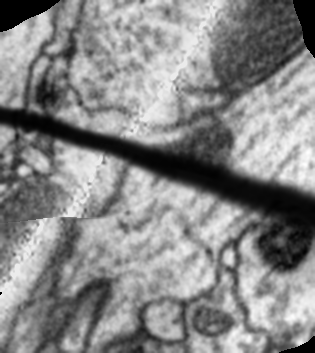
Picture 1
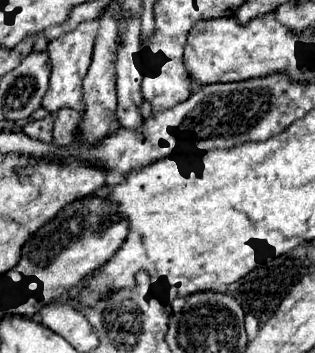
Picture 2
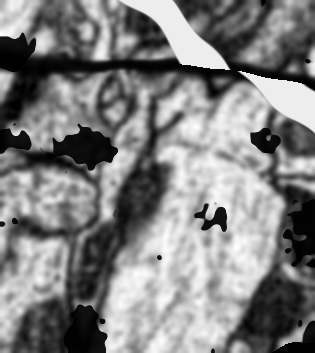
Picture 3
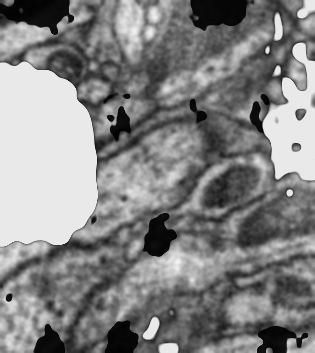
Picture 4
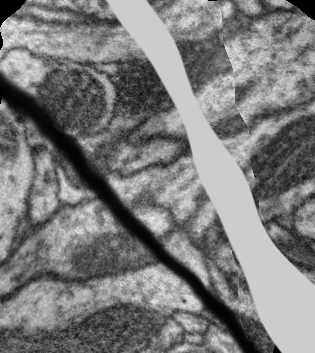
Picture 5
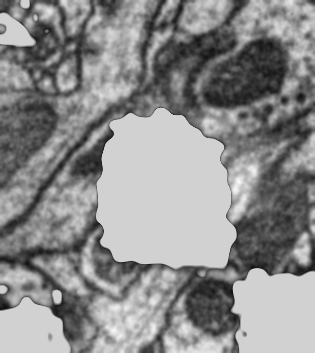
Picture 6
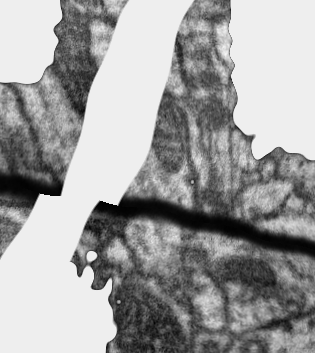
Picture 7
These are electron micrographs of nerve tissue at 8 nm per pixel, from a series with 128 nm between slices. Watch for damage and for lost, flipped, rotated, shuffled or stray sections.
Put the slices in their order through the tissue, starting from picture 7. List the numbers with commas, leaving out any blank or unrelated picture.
7, 4, 6, 5, 2, 3, 1

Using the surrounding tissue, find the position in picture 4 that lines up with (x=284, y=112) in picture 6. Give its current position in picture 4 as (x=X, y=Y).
(x=80, y=310)

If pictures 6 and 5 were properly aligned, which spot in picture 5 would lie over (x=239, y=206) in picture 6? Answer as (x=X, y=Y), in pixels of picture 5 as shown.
(x=166, y=127)

